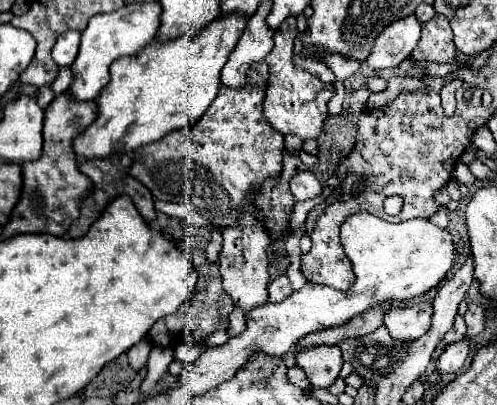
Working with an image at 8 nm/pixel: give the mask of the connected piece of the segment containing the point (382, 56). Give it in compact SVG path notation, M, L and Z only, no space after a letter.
M407 16L401 20L391 22L385 30L377 36L375 46L367 58L367 64L373 70L385 70L399 66L421 38L421 24L415 16Z

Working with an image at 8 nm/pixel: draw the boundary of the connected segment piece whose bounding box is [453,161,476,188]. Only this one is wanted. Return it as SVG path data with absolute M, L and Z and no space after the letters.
M461 161L457 162L455 165L453 177L463 183L467 188L472 186L472 180L476 180L476 178L470 173L468 166Z

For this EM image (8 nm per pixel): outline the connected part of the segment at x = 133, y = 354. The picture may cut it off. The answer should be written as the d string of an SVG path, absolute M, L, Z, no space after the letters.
M141 340L139 344L135 344L135 346L127 352L127 356L129 356L129 366L139 372L139 370L147 364L149 352L151 352L151 344L149 344L147 340Z

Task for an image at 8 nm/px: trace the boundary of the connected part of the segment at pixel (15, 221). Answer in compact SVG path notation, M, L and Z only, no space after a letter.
M63 92L57 96L45 110L45 128L43 128L43 154L35 162L23 162L23 190L21 198L15 204L9 222L1 230L1 240L17 236L17 234L53 234L65 236L71 226L75 214L75 206L83 200L91 190L91 180L79 172L77 156L73 152L73 140L85 130L85 126L93 124L97 118L97 104L77 102L71 94Z

